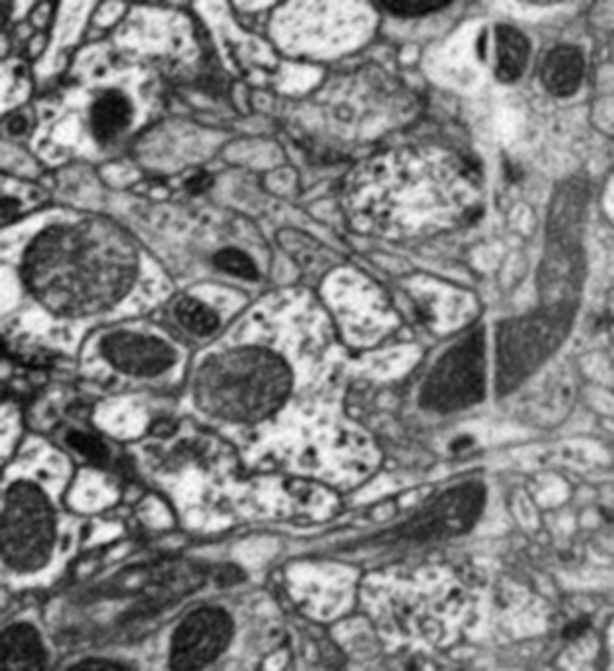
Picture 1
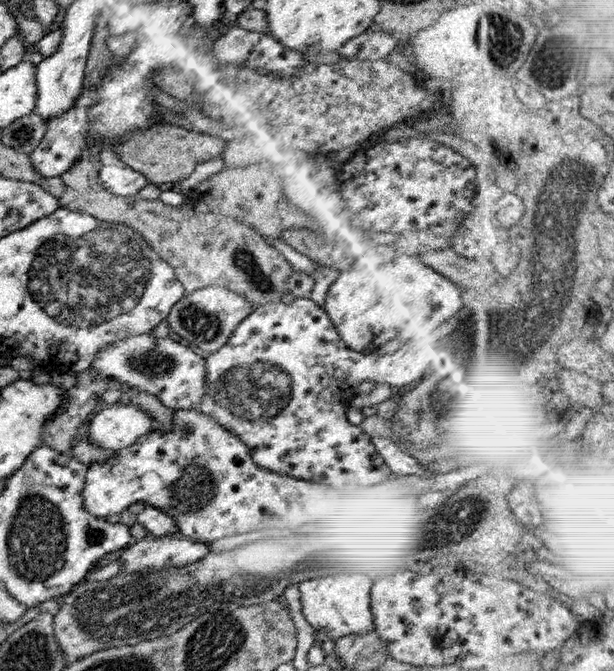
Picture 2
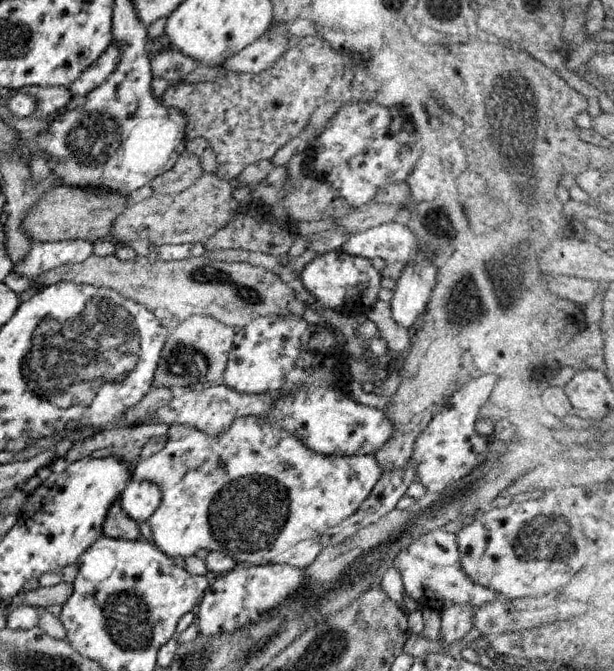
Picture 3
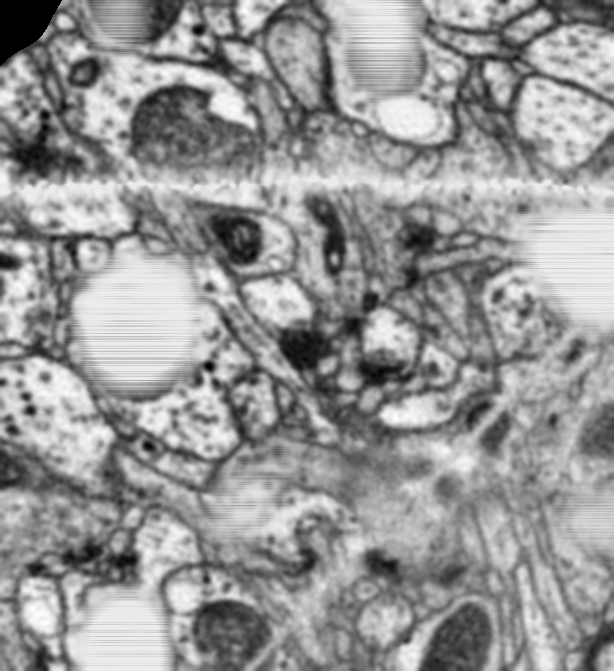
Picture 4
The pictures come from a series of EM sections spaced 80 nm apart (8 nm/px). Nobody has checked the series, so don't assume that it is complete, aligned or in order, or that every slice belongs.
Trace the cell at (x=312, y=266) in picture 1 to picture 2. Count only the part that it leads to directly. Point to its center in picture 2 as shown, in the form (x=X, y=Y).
(x=307, y=242)

